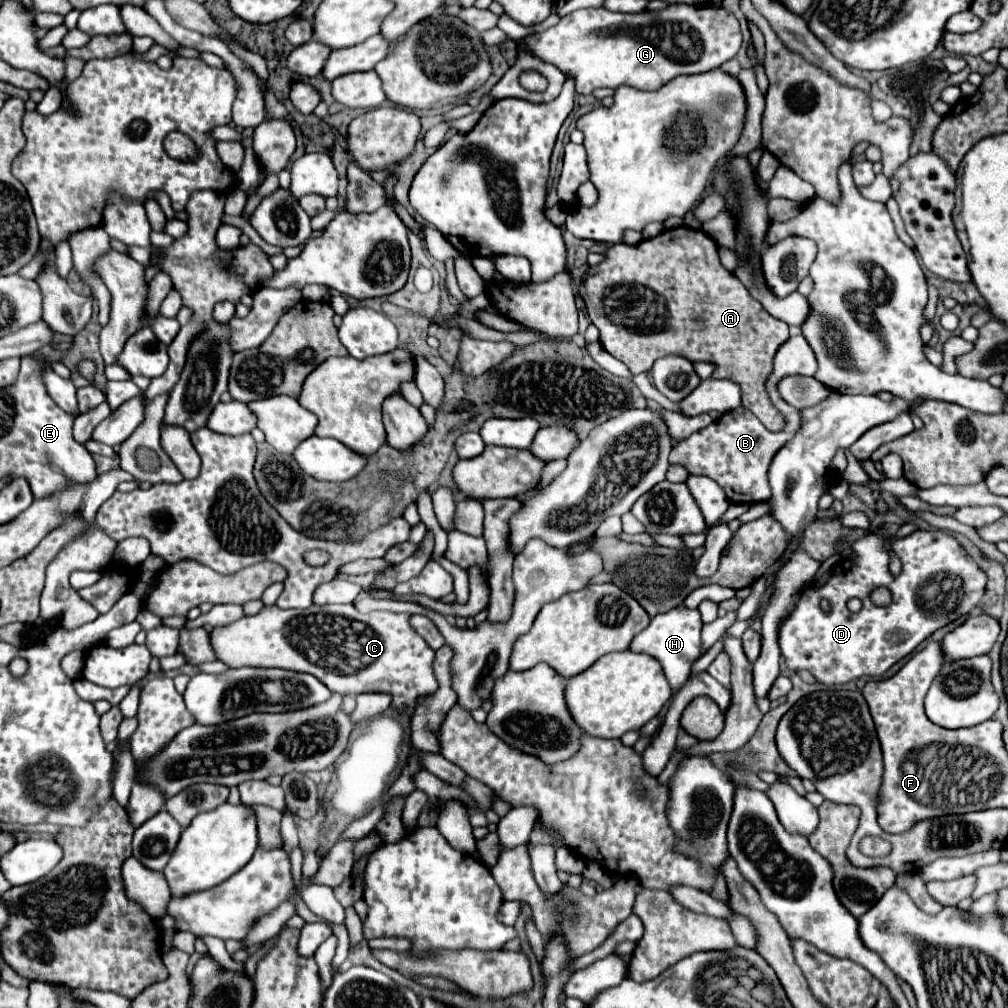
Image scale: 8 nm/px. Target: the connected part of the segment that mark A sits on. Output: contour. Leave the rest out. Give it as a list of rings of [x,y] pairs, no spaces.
[[[682,225],[676,229],[664,229],[660,235],[640,241],[636,247],[612,245],[600,265],[588,267],[584,287],[588,317],[600,331],[602,347],[612,357],[626,363],[632,375],[650,371],[652,363],[664,355],[680,355],[690,361],[714,363],[716,369],[712,377],[740,383],[742,405],[750,409],[770,431],[784,429],[784,415],[772,405],[772,401],[768,401],[766,381],[772,373],[776,351],[788,339],[788,325],[768,315],[764,307],[750,297],[748,289],[736,279],[736,275],[722,267],[718,245],[704,231],[694,231],[692,227]]]

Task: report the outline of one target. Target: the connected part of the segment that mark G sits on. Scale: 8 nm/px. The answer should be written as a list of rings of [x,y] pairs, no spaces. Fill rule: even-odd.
[[[670,5],[662,11],[642,11],[638,15],[614,13],[600,9],[578,9],[560,19],[558,25],[530,35],[530,47],[544,61],[554,63],[562,73],[570,73],[576,79],[576,91],[590,95],[598,87],[616,89],[630,85],[636,89],[658,89],[678,75],[694,75],[720,67],[724,61],[736,57],[742,45],[742,33],[738,19],[724,7],[714,9],[708,5]]]

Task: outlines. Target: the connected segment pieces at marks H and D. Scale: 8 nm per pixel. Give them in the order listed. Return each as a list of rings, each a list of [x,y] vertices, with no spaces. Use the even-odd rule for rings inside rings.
[[[680,605],[680,607],[674,607],[666,613],[652,617],[650,625],[632,639],[630,651],[646,653],[646,655],[652,655],[654,659],[658,659],[668,683],[672,685],[672,695],[674,695],[678,691],[678,687],[688,679],[692,665],[704,655],[700,649],[700,641],[702,641],[700,631],[702,631],[700,611]]]
[[[914,531],[906,537],[884,535],[884,533],[868,533],[866,537],[854,541],[852,545],[856,559],[846,559],[844,563],[836,563],[830,571],[828,581],[822,587],[810,583],[804,587],[800,597],[796,599],[794,611],[780,623],[778,629],[778,645],[786,667],[790,671],[810,671],[820,683],[826,685],[842,685],[854,681],[858,677],[884,675],[894,663],[910,655],[924,639],[928,639],[940,627],[954,623],[958,617],[968,615],[984,597],[984,589],[988,583],[988,575],[980,565],[968,555],[968,551],[956,541],[952,533],[946,531]],[[888,547],[900,557],[902,573],[898,577],[890,577],[888,571]],[[876,587],[888,587],[892,591],[892,603],[888,607],[876,607],[870,601],[870,593]],[[858,597],[862,601],[862,611],[852,613],[846,607],[846,601]],[[822,599],[830,603],[830,611],[822,609]]]

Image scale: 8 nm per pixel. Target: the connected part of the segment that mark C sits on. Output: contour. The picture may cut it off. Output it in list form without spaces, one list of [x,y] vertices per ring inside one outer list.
[[[348,603],[348,605],[312,605],[308,609],[280,609],[280,607],[272,605],[272,607],[264,607],[254,617],[242,617],[236,623],[230,623],[224,627],[214,627],[212,629],[212,647],[216,649],[216,655],[220,657],[220,661],[224,661],[228,667],[278,667],[278,669],[292,669],[298,673],[310,673],[310,675],[318,677],[332,693],[340,693],[340,695],[388,693],[392,697],[392,709],[398,713],[406,713],[408,717],[412,717],[420,697],[428,697],[428,695],[436,693],[436,689],[438,689],[438,681],[436,681],[436,675],[432,669],[434,659],[436,659],[436,651],[414,631],[414,627],[410,625],[410,613],[392,613],[392,611],[360,613],[352,603]]]

